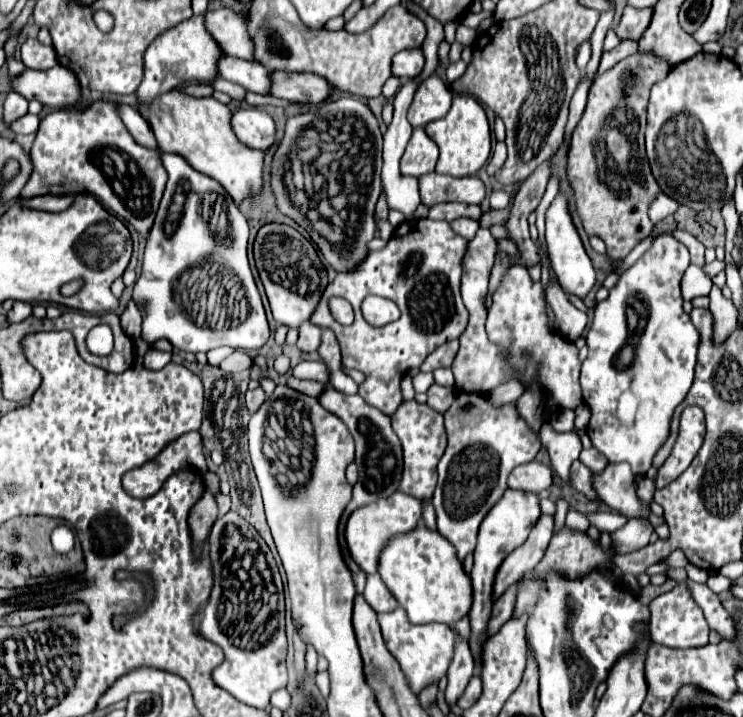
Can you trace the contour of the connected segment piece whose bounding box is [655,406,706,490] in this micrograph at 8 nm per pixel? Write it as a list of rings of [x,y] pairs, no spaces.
[[[689,406],[683,410],[681,414],[681,422],[679,422],[679,436],[671,456],[665,460],[665,464],[657,470],[655,476],[655,488],[663,488],[669,482],[673,482],[695,458],[695,454],[699,452],[706,433],[705,414],[701,408],[697,406]]]

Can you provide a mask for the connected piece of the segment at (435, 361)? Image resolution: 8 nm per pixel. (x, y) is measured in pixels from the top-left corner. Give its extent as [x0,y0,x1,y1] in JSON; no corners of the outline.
[421,340,459,372]

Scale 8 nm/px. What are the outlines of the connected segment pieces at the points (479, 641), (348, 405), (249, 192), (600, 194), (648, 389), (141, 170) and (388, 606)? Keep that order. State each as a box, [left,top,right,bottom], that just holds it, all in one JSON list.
[[469,490,541,660],[319,386,401,512],[137,88,263,204],[567,54,671,258],[581,234,699,476],[21,100,167,234],[363,574,397,614]]

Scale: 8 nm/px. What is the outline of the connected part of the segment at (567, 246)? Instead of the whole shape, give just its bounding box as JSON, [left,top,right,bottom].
[545,194,595,298]

